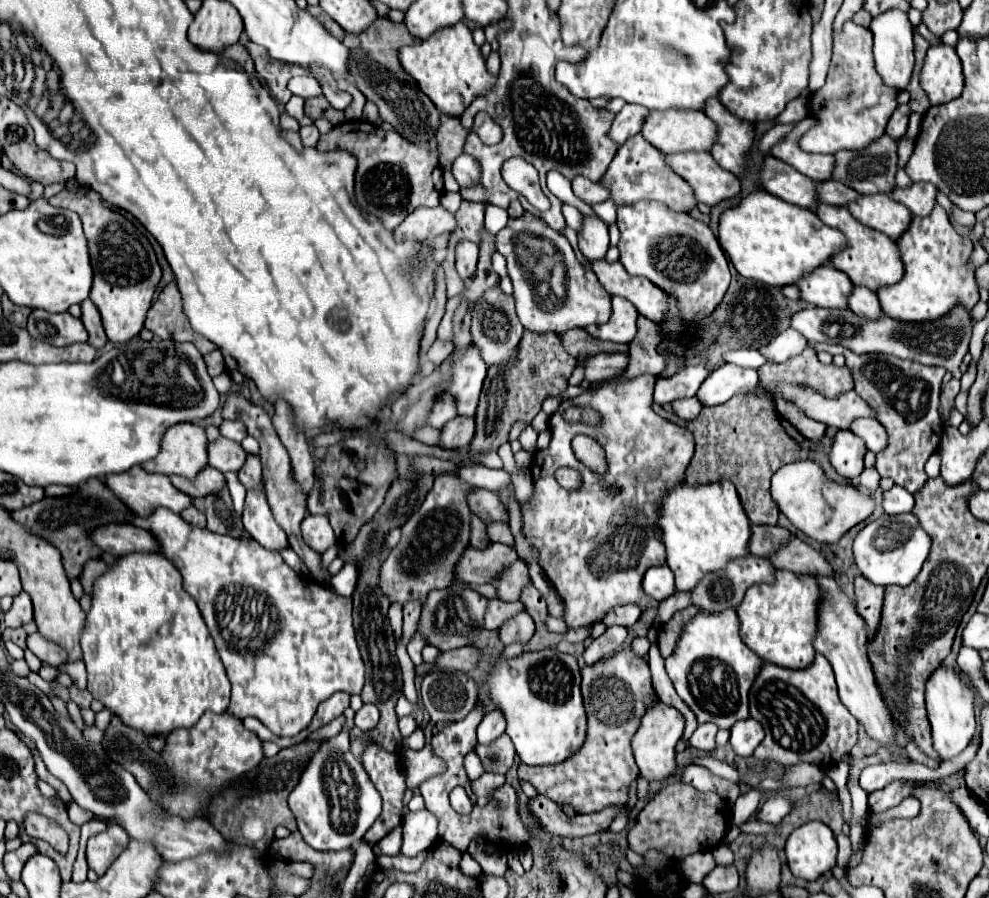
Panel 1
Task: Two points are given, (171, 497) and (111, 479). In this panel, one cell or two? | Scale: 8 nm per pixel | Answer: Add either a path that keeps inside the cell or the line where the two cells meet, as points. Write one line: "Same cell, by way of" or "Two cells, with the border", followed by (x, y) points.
Same cell, by way of (138, 493)

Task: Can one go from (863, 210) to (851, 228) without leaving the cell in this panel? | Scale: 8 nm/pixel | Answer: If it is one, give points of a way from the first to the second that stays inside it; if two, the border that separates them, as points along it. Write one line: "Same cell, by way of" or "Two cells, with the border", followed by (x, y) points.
Two cells, with the border (846, 207), (849, 213), (858, 219), (858, 222), (868, 226), (868, 228), (878, 230), (878, 232), (884, 233), (888, 238), (897, 241)

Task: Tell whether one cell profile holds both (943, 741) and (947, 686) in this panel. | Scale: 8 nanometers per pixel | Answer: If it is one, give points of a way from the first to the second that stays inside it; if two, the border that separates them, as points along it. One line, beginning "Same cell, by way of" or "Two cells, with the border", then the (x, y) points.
Same cell, by way of (946, 714)

